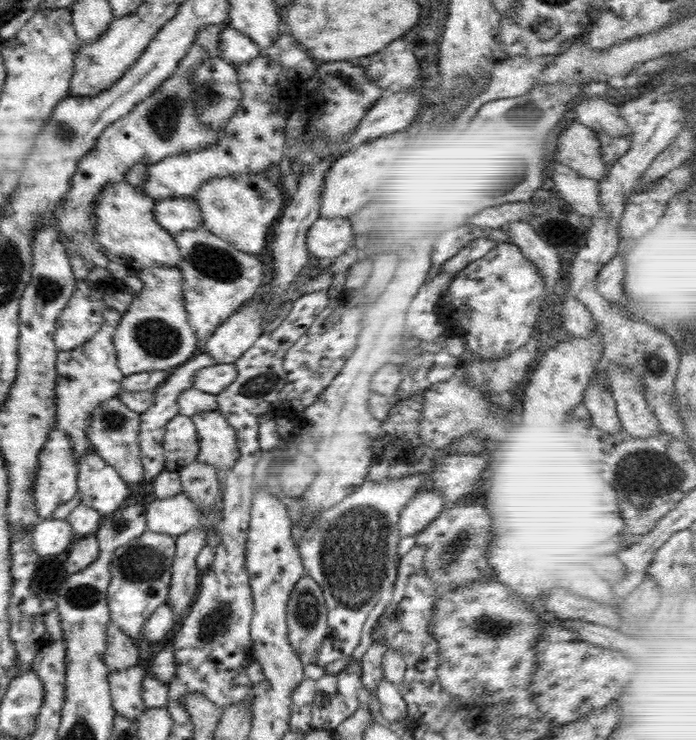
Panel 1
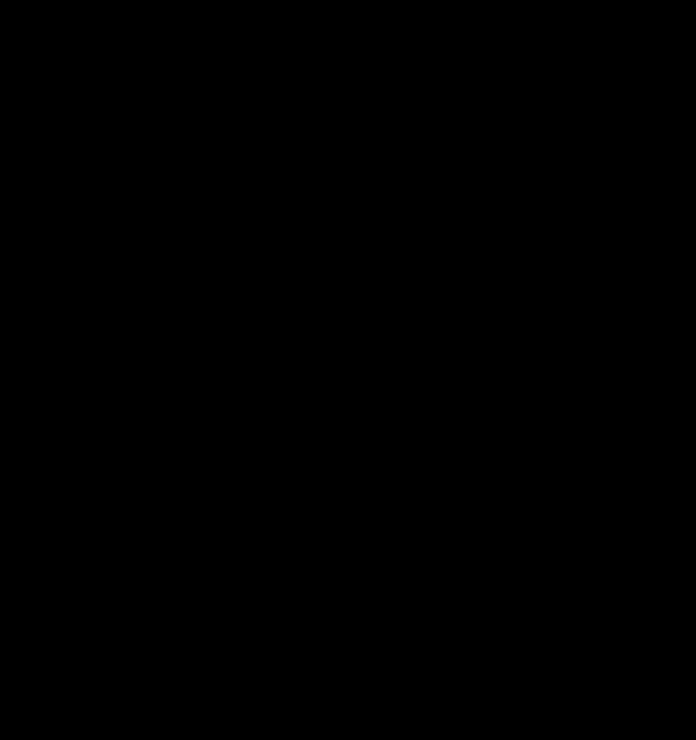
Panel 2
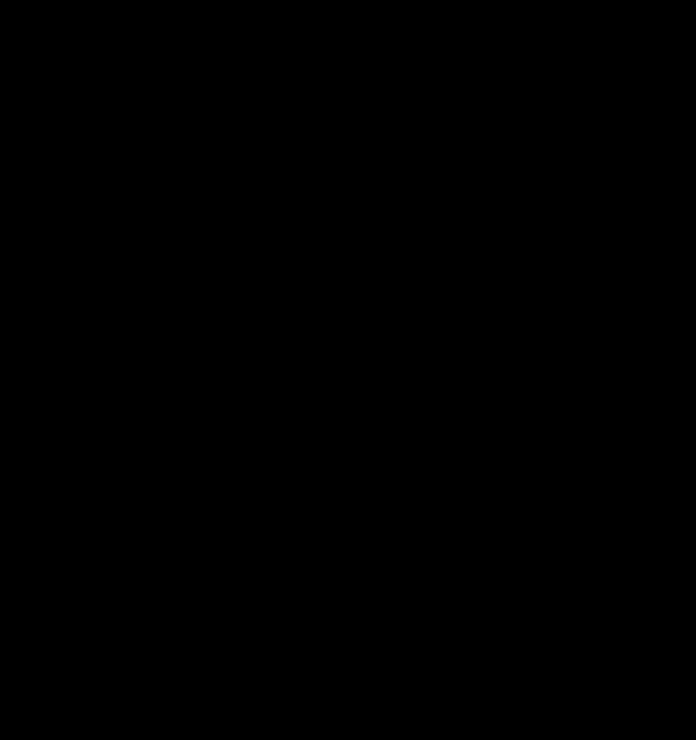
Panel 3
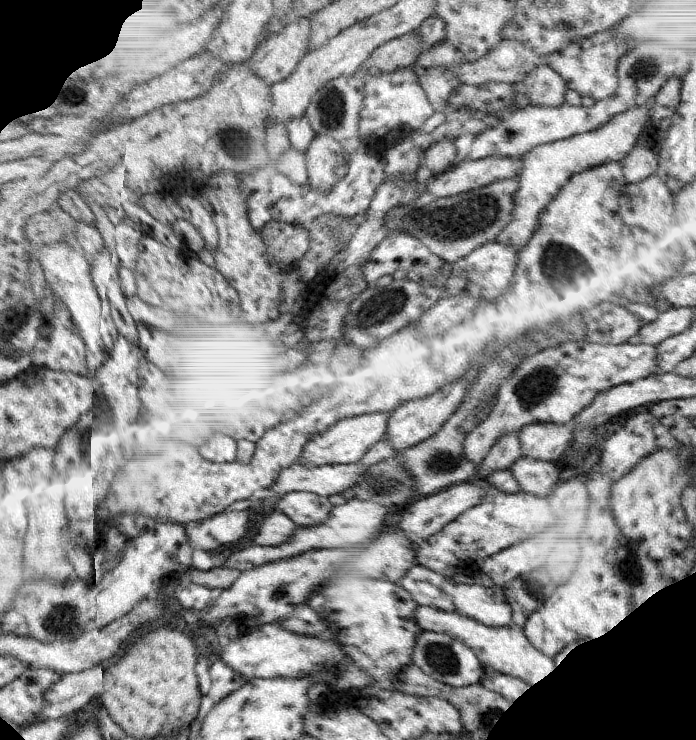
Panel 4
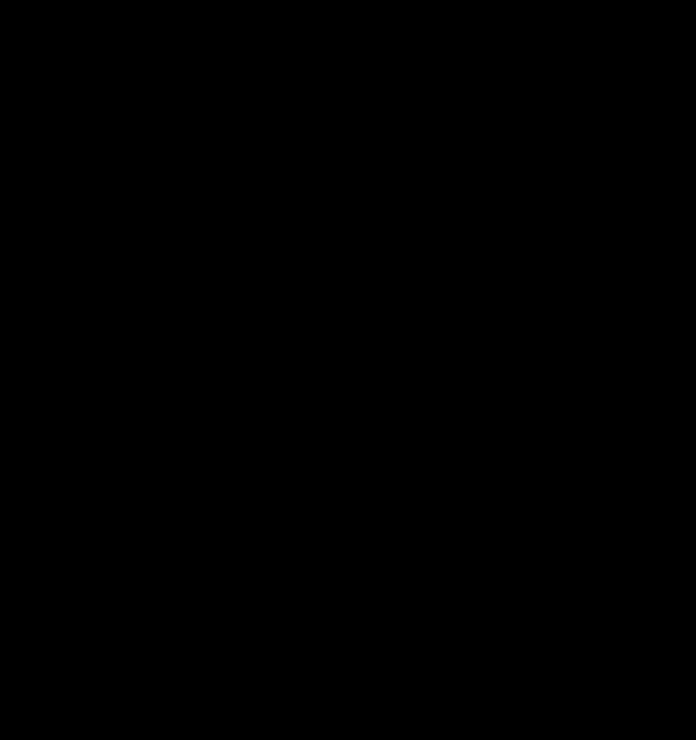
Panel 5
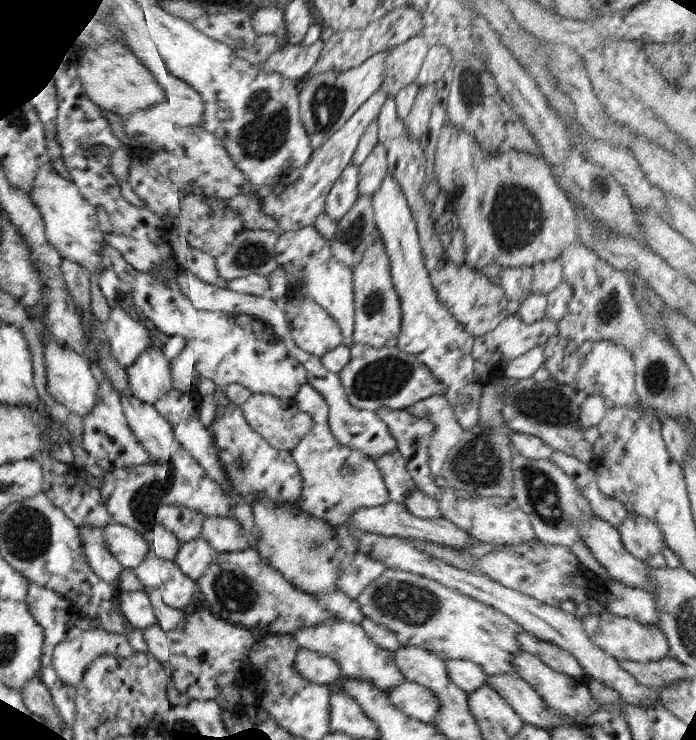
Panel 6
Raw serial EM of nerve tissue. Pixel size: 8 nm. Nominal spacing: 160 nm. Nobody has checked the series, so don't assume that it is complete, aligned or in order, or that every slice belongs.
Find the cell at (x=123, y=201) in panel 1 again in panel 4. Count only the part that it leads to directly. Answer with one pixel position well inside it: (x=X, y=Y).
(x=447, y=659)

